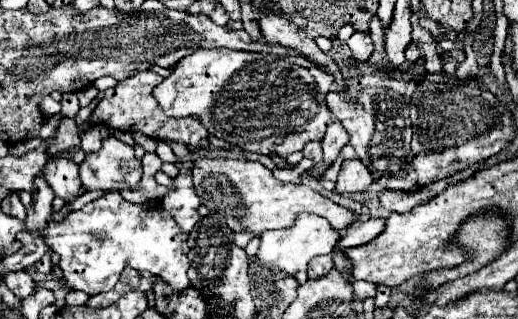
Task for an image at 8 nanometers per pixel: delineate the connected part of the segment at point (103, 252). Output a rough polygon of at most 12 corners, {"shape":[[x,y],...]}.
{"shape":[[108,192],[44,242],[90,296],[126,266],[190,284],[188,234],[160,200]]}

